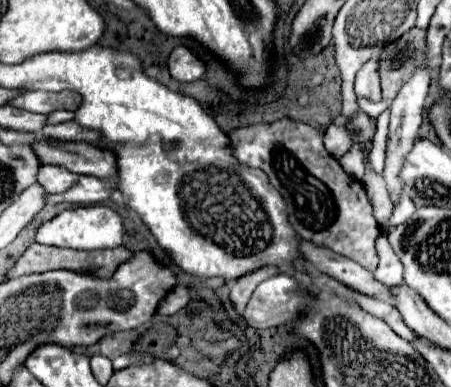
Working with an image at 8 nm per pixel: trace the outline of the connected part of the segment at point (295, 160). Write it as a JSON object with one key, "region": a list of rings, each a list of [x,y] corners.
{"region":[[[284,117],[274,123],[238,127],[226,135],[234,157],[248,167],[262,169],[284,197],[288,221],[292,221],[292,227],[300,237],[328,247],[334,253],[360,263],[368,271],[376,271],[378,253],[374,241],[380,233],[380,225],[372,215],[366,189],[358,179],[344,173],[340,163],[326,151],[320,131]]]}

